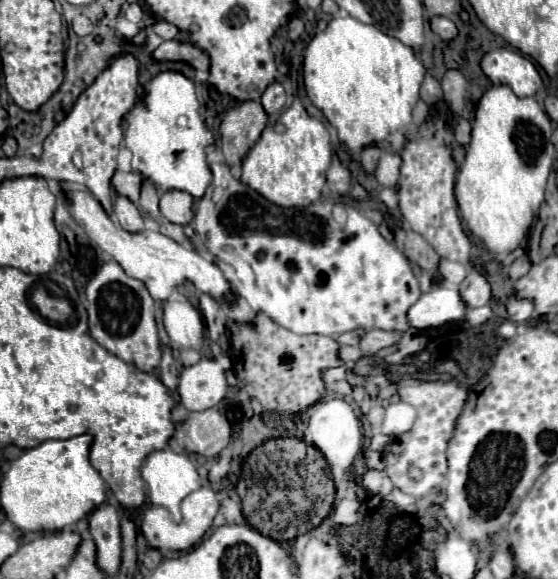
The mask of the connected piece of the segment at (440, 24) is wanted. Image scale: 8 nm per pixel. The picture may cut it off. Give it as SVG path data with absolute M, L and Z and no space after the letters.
M443 16L431 18L431 30L445 42L453 40L457 36L457 26L449 18L443 18Z

